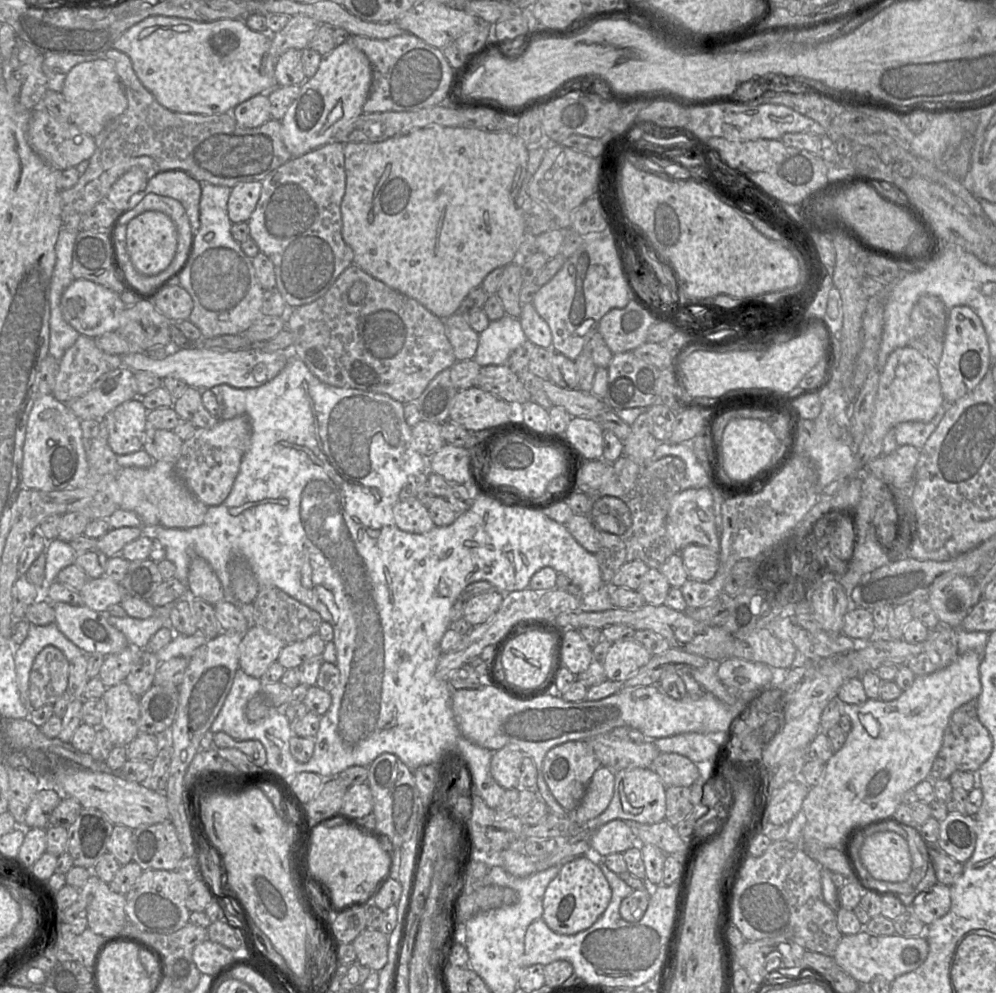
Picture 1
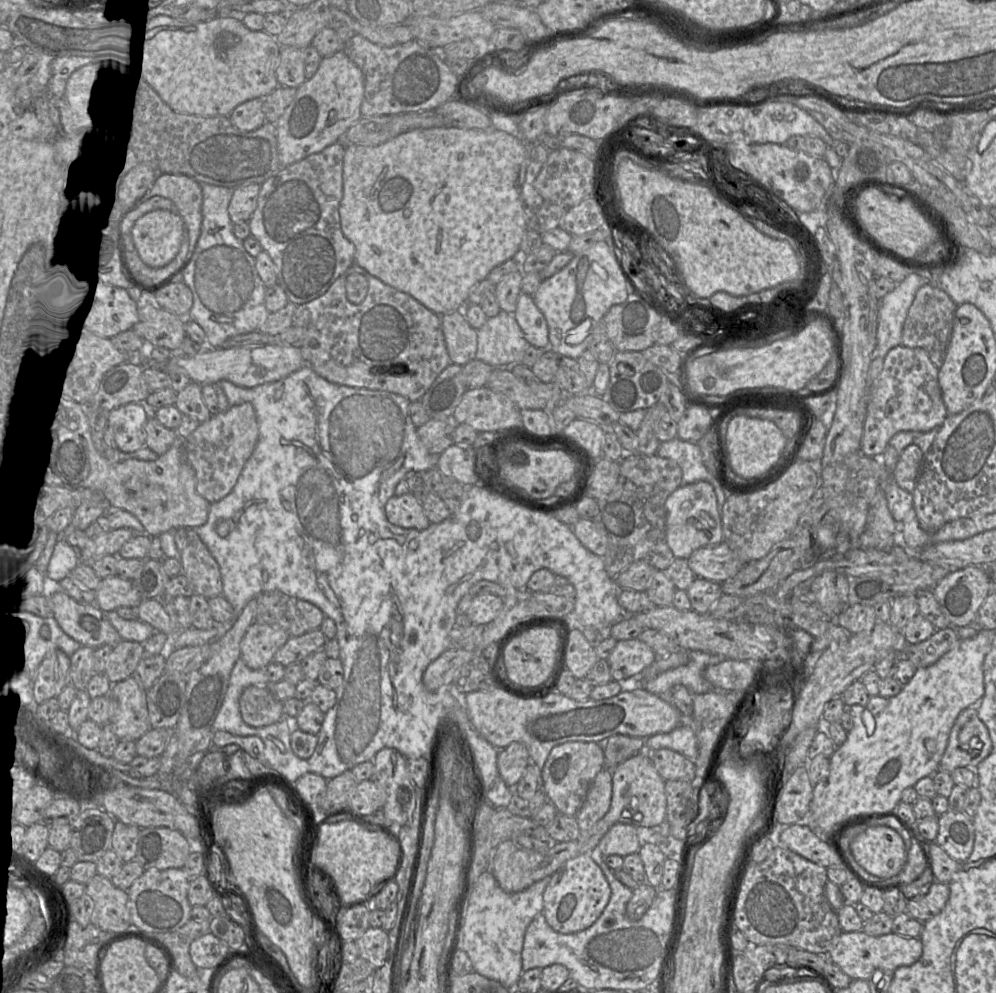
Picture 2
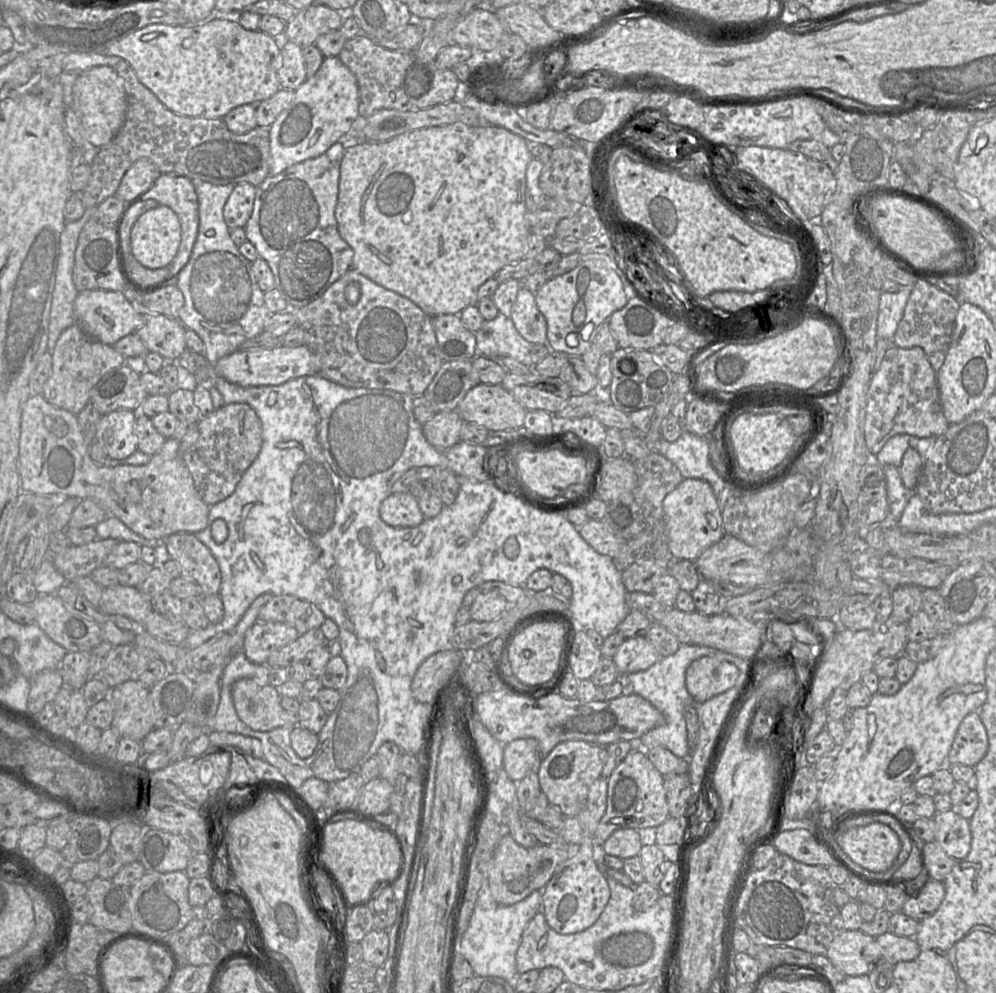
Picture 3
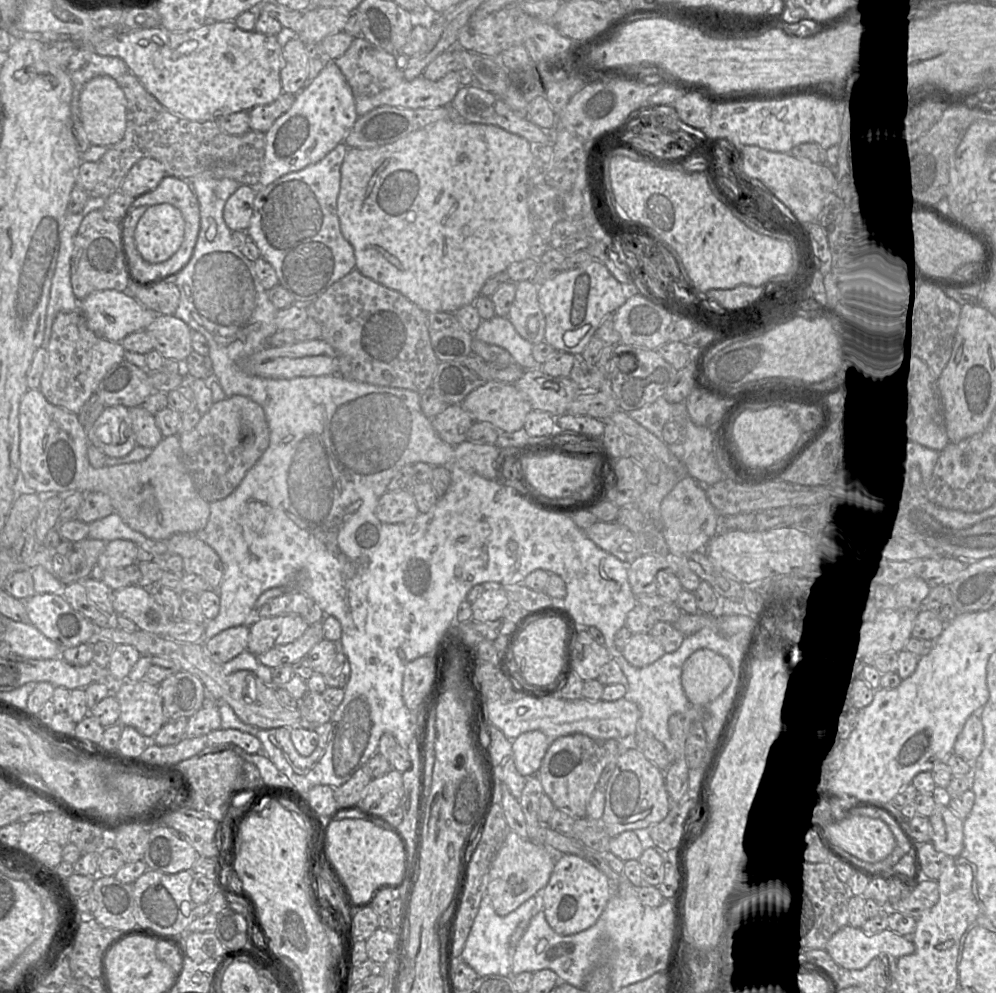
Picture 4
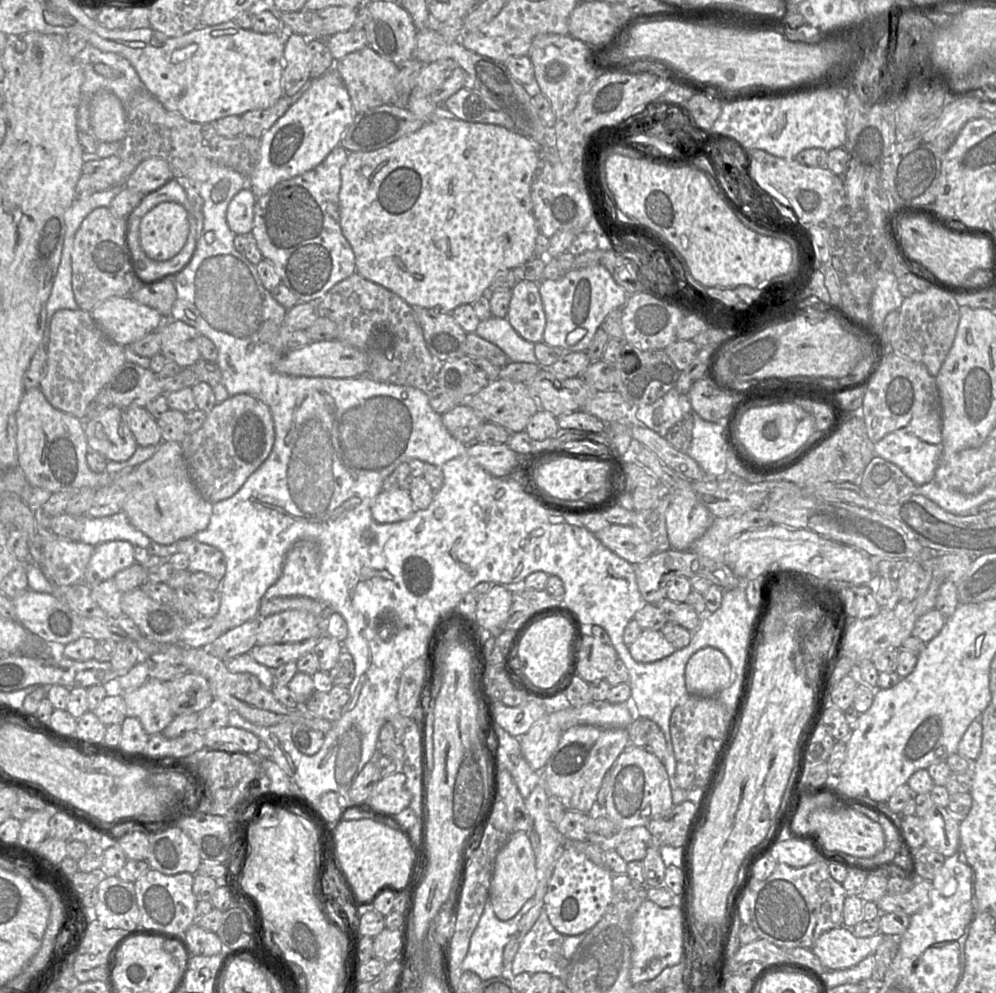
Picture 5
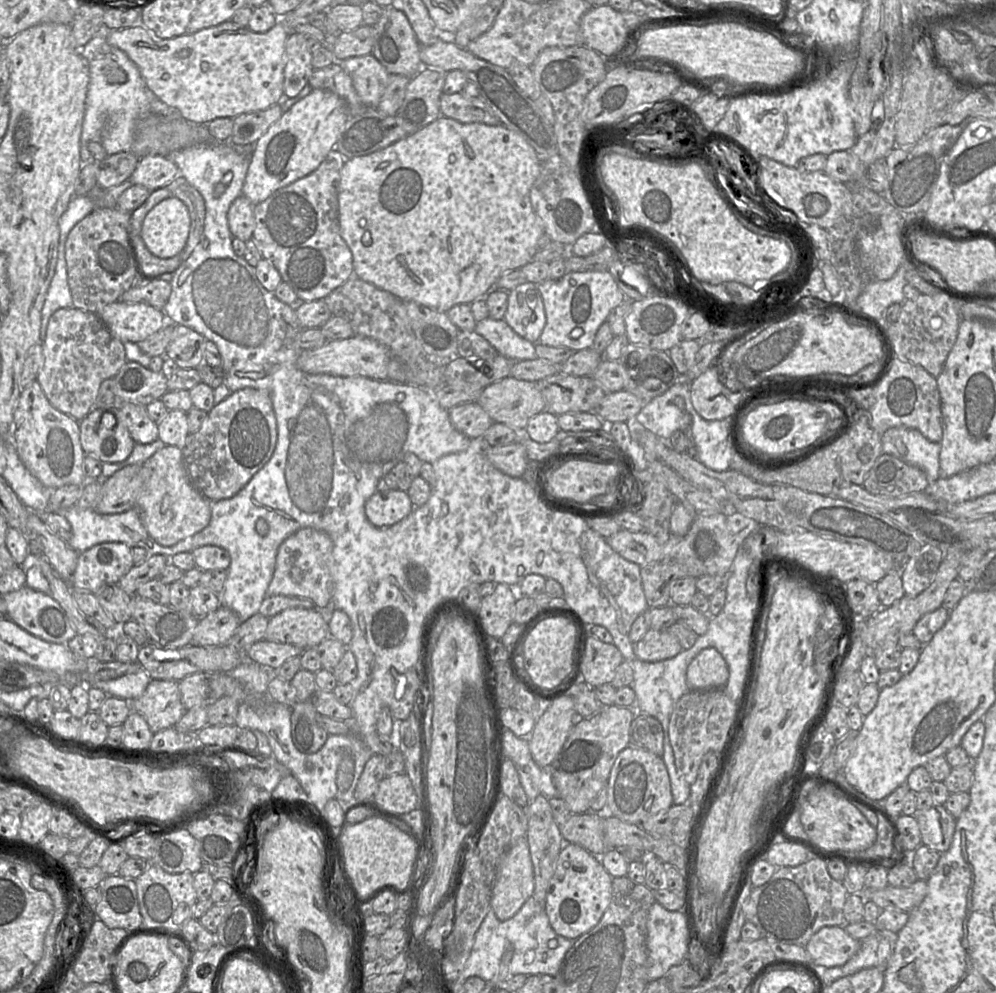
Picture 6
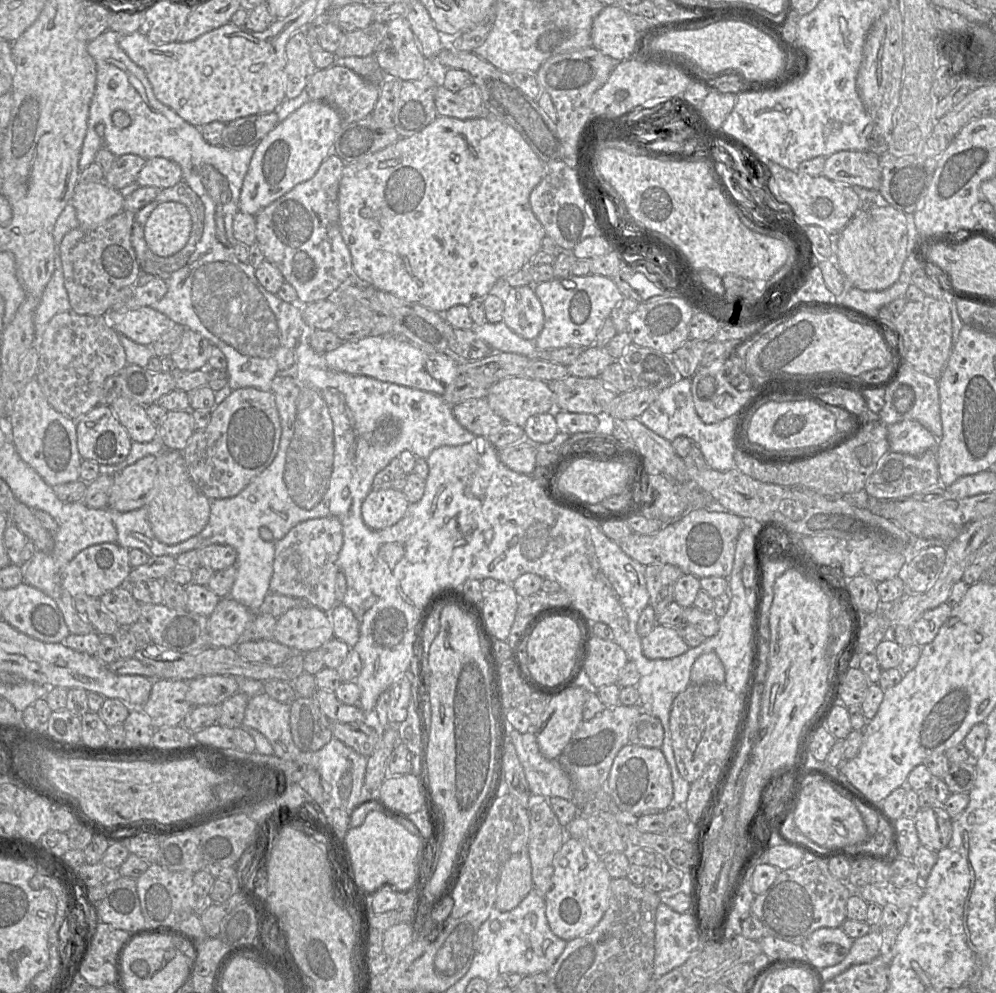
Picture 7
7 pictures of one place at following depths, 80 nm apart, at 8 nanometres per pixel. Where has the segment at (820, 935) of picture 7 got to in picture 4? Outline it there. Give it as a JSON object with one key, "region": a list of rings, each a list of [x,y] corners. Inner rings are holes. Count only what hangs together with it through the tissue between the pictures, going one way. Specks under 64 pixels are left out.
{"region":[[[847,925],[829,938],[822,948],[822,954],[844,970],[861,970],[881,954],[899,959],[914,951],[915,945],[910,937],[889,929],[867,935],[861,928]]]}

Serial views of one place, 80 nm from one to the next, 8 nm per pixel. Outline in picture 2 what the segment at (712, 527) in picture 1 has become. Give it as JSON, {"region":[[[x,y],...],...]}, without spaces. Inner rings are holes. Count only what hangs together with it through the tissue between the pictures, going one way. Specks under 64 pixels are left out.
{"region":[[[698,481],[688,485],[681,485],[674,492],[672,492],[667,498],[665,502],[665,512],[666,512],[666,541],[675,558],[688,559],[691,556],[691,554],[697,549],[707,546],[716,546],[721,542],[723,542],[722,519],[721,515],[719,514],[715,491],[710,483],[705,481]]]}

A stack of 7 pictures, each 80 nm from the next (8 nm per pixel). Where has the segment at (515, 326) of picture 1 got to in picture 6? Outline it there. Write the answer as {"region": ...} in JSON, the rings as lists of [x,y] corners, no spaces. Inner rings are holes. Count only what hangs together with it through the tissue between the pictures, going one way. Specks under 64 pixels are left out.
{"region":[[[486,318],[476,323],[474,331],[486,339],[499,355],[513,361],[536,359],[535,344],[518,334],[502,320]]]}

